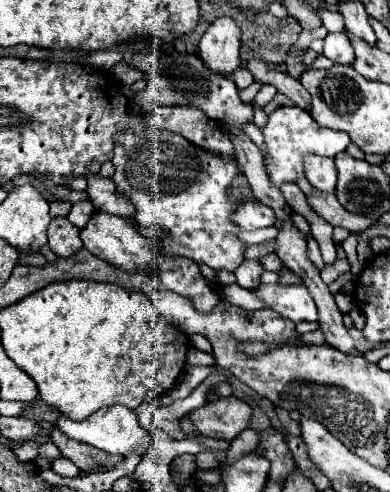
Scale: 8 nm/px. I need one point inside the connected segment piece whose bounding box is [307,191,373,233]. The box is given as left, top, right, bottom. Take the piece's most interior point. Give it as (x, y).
(325, 204)

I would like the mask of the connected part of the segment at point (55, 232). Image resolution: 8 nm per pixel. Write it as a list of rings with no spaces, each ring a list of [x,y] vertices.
[[[53,217],[49,223],[49,247],[59,257],[71,257],[83,247],[79,237],[79,227],[75,227],[67,217]]]

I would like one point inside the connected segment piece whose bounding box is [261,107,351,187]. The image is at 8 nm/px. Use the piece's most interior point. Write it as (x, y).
(290, 133)

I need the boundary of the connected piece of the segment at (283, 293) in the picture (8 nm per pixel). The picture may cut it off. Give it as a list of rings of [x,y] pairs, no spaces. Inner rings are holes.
[[[257,285],[253,295],[283,319],[293,323],[317,321],[317,307],[305,285]]]

